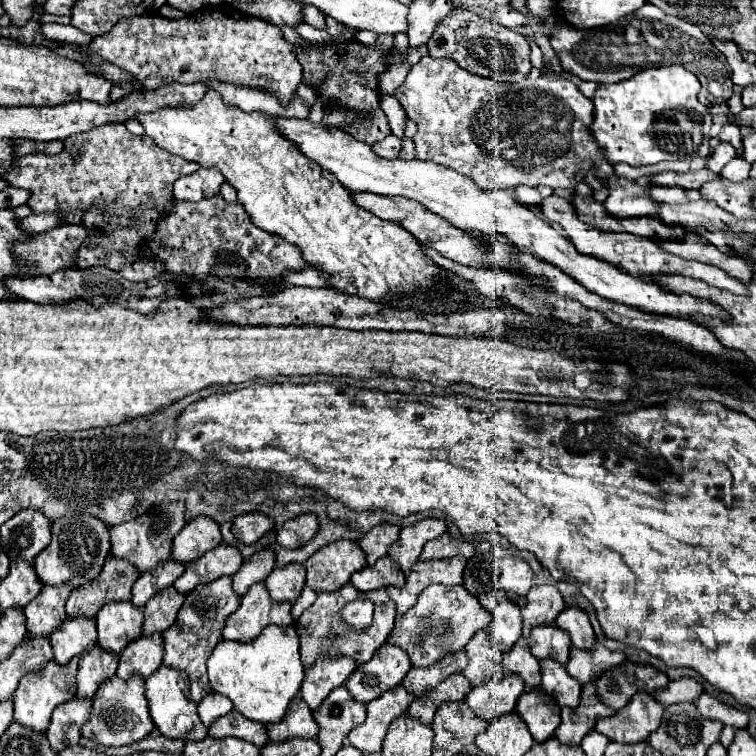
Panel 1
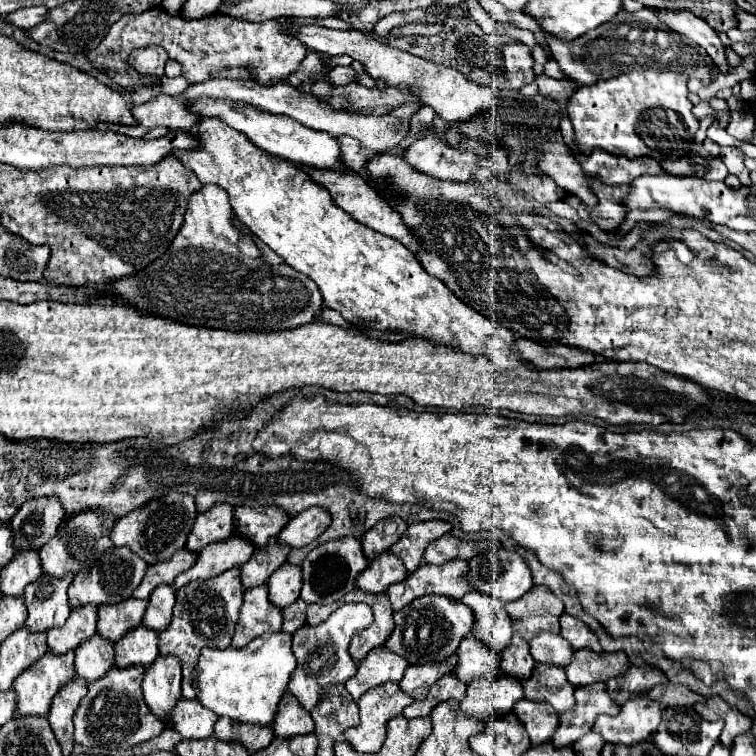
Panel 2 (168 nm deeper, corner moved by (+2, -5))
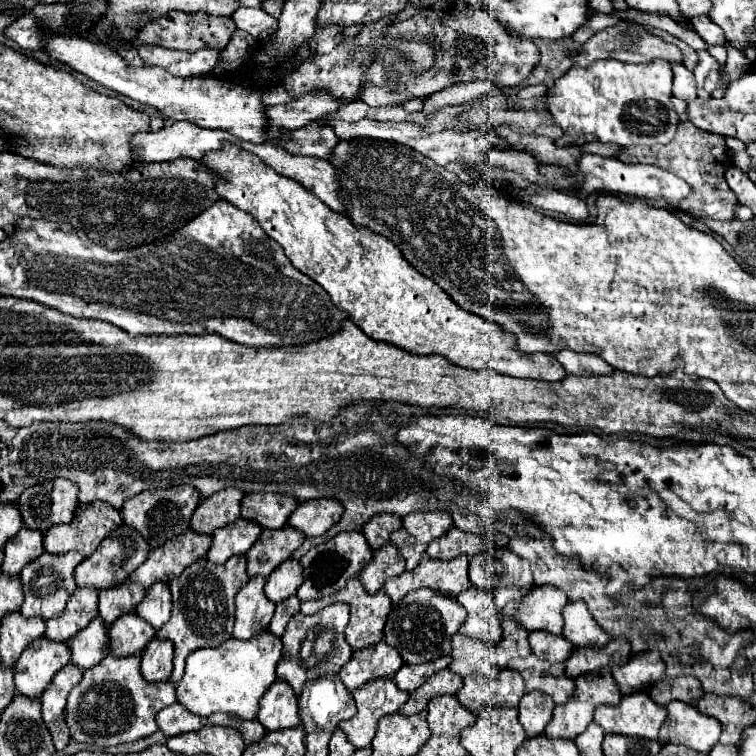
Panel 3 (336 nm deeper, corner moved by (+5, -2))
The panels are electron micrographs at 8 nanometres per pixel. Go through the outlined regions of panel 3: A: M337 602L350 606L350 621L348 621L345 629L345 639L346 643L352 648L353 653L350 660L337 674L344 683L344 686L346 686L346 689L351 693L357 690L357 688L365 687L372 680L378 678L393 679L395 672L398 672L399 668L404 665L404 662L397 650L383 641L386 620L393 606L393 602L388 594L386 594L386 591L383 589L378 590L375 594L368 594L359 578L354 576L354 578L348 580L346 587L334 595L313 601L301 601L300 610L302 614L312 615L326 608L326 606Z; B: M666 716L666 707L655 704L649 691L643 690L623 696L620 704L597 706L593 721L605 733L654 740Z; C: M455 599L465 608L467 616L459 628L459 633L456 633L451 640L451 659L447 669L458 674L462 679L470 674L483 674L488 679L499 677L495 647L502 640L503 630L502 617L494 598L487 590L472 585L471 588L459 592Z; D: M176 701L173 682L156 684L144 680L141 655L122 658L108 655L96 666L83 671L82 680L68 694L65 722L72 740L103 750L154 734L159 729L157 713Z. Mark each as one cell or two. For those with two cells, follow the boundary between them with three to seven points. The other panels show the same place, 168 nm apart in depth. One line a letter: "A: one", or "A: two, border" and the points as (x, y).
A: two, border (382, 641), (367, 646), (353, 651)
B: one
C: two, border (459, 633), (482, 639), (494, 647)
D: one

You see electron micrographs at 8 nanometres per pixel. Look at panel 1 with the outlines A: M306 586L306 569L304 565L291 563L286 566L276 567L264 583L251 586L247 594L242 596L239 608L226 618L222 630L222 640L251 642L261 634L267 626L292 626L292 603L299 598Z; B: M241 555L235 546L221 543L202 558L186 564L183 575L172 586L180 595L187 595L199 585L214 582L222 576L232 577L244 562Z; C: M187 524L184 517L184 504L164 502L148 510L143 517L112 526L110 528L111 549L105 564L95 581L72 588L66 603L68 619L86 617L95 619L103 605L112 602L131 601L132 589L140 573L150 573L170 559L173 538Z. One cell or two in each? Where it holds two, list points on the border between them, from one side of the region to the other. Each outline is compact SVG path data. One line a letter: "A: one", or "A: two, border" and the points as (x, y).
A: two, border (264, 583), (269, 596), (274, 601), (289, 601), (291, 603)
B: one
C: two, border (109, 556), (119, 557), (122, 560), (128, 561), (139, 573)

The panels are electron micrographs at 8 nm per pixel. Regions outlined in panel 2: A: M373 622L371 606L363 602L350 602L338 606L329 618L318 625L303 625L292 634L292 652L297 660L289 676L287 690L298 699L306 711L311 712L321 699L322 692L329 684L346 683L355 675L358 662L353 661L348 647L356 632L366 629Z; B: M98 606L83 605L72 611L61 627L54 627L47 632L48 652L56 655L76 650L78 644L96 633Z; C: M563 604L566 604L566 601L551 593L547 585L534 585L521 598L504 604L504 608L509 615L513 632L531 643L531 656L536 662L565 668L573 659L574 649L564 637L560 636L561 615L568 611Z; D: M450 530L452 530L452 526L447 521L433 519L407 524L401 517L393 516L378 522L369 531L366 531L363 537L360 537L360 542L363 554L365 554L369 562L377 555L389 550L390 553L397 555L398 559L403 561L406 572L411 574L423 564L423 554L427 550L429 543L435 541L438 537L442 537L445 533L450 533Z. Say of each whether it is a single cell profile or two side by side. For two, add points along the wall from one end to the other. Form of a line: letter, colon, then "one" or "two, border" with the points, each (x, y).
A: one
B: one
C: two, border (559, 634), (542, 631), (531, 642)
D: two, border (408, 524), (400, 537), (387, 549)

